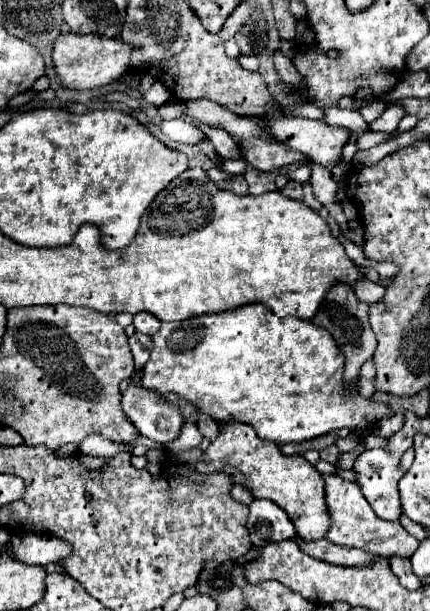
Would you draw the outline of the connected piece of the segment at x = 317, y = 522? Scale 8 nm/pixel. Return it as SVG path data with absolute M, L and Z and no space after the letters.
M234 422L222 424L220 436L206 448L206 452L194 464L194 470L200 474L222 470L232 478L234 484L246 486L254 498L268 498L276 502L290 516L296 534L306 542L324 538L332 526L324 498L324 478L320 472L316 472L316 468L310 466L302 456L284 456L274 442L260 440L252 426L240 424L240 428L234 428Z

